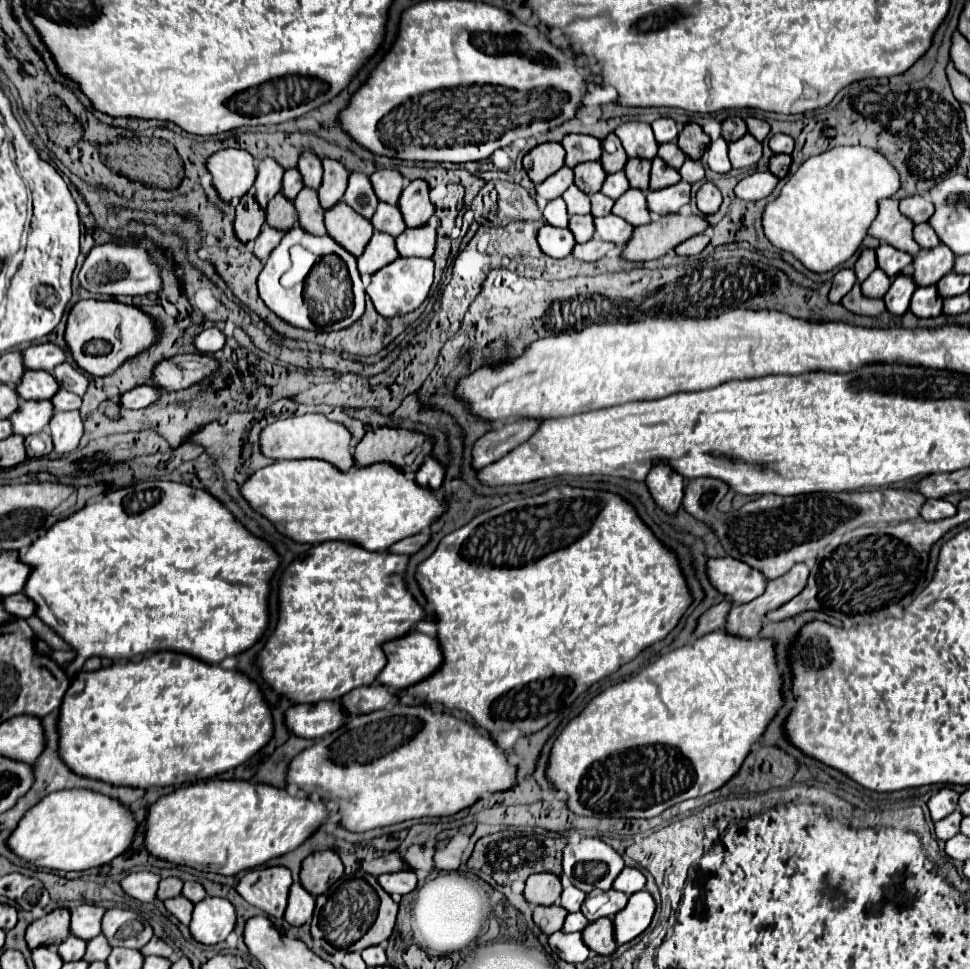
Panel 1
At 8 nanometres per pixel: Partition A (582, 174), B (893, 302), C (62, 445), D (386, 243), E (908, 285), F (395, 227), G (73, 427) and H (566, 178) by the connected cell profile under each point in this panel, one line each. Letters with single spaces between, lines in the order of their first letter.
A
B E
C G
D
F
H

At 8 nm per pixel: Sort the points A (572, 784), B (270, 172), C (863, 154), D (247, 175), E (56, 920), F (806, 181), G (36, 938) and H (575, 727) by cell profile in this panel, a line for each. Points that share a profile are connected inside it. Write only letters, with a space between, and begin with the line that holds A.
A H
B
C F
D
E G

